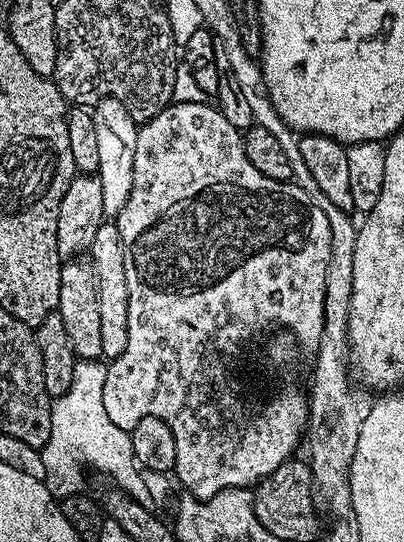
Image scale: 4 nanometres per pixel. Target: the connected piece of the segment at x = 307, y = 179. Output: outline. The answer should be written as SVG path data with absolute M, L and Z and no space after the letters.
M259 66L253 71L240 71L236 74L238 83L242 85L243 92L250 101L250 113L255 124L264 126L273 133L274 138L282 145L286 157L291 159L292 174L295 182L299 183L302 189L312 192L312 199L318 205L318 209L322 209L326 213L326 221L330 221L330 229L332 230L332 263L328 266L328 293L326 295L326 305L324 306L324 318L329 324L340 323L347 324L348 310L350 309L350 299L352 297L352 288L349 280L352 278L352 251L356 248L356 232L357 228L352 227L352 223L348 220L349 216L343 211L339 211L336 206L326 198L321 191L316 190L316 182L310 173L310 169L304 164L302 157L302 149L300 148L301 136L293 131L288 124L282 121L280 114L274 109L272 98L268 96L268 87L264 83L264 72Z

